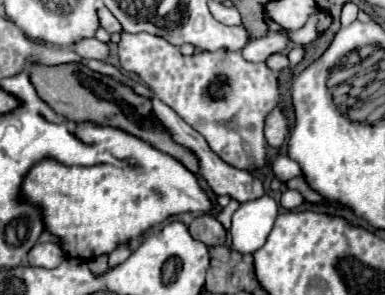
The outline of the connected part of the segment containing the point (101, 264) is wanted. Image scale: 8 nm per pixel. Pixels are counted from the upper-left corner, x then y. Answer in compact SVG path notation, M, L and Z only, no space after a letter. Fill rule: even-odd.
M101 255L88 262L90 270L96 276L102 275L108 268L108 255Z

